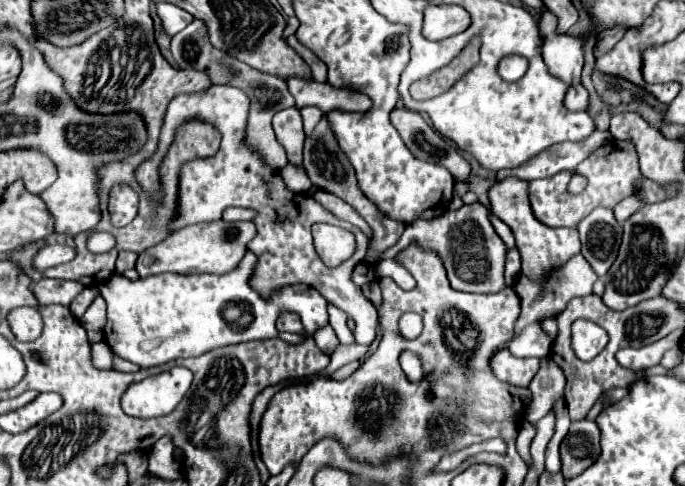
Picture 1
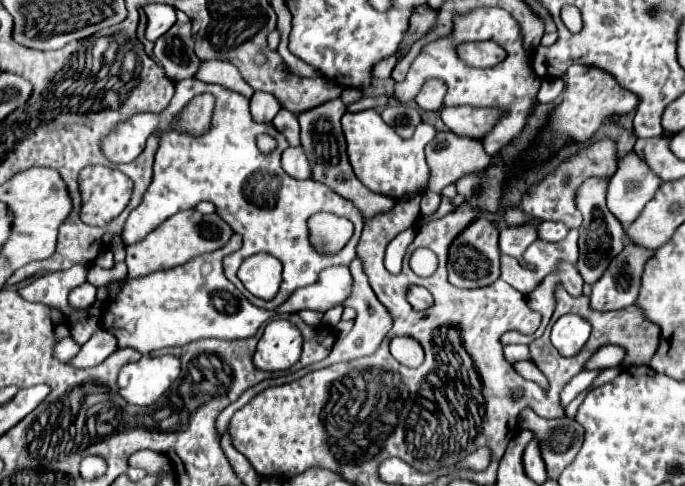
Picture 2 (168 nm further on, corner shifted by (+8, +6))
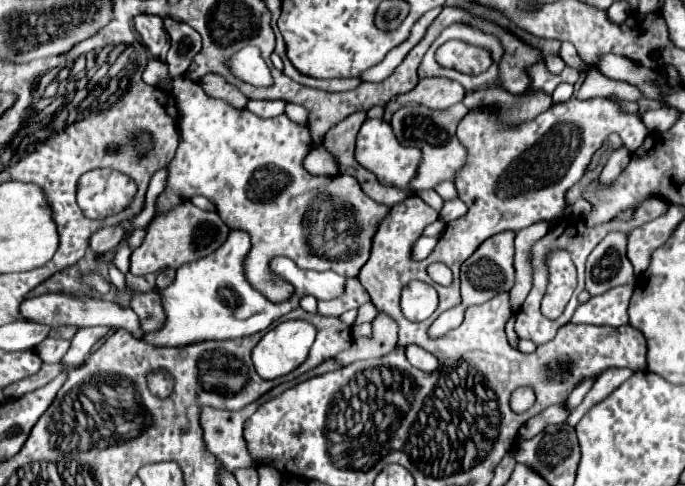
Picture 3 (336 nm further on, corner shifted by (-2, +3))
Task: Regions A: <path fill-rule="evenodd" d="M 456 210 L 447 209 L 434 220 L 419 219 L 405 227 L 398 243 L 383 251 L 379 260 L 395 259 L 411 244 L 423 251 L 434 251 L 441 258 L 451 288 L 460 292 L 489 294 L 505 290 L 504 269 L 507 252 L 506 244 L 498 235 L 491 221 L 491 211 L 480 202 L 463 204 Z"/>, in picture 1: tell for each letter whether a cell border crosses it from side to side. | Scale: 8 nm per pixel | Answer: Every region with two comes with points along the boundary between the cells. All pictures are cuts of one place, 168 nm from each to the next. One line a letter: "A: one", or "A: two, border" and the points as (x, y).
A: one

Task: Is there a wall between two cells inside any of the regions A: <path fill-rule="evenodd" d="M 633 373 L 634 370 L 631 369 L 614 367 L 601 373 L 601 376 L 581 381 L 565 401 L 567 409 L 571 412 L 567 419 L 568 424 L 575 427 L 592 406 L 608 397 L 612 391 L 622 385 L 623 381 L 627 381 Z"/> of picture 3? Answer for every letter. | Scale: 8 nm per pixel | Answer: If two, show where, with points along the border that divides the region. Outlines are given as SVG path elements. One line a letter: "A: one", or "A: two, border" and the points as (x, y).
A: two, border (596, 377), (591, 387), (571, 412)

